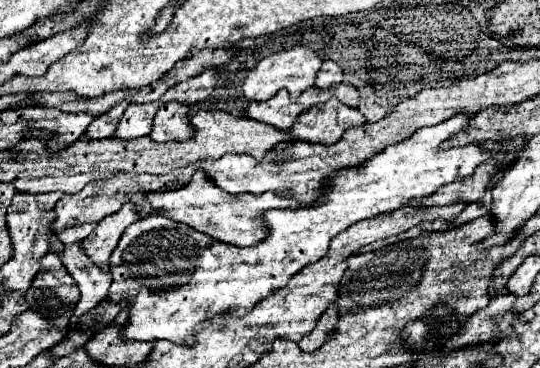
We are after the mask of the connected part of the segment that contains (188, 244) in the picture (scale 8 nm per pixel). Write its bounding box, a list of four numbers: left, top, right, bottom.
[110,113,492,343]

